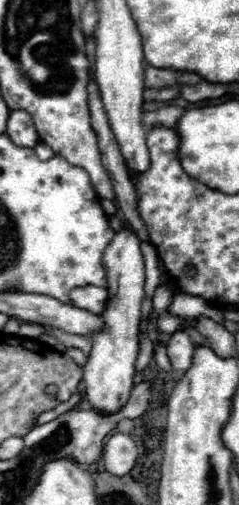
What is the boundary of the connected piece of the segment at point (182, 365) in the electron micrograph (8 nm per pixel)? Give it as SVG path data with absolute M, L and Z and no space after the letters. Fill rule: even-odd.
M176 332L168 340L168 358L172 362L172 368L178 372L186 372L192 366L192 356L194 356L194 342L186 332Z

